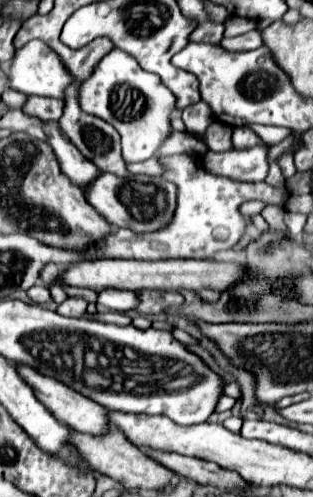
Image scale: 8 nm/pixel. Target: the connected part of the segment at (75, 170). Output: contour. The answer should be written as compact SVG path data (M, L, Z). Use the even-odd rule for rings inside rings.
M55 123L45 125L43 131L47 135L47 143L53 147L53 151L61 163L61 171L71 179L73 185L87 189L99 177L99 169L95 167L95 163L85 159L77 151L77 147L71 147L67 137L59 131L59 127Z

